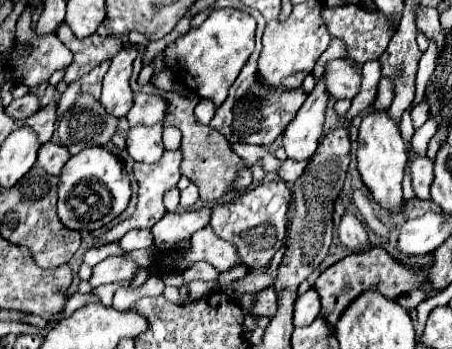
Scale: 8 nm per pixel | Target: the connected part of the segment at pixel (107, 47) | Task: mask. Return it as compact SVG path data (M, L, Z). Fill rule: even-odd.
M65 22L64 25L60 25L56 35L74 53L74 61L66 69L66 77L64 77L66 83L72 83L74 79L86 75L96 65L100 65L104 59L112 59L124 45L118 37L92 35L86 39L76 39Z

